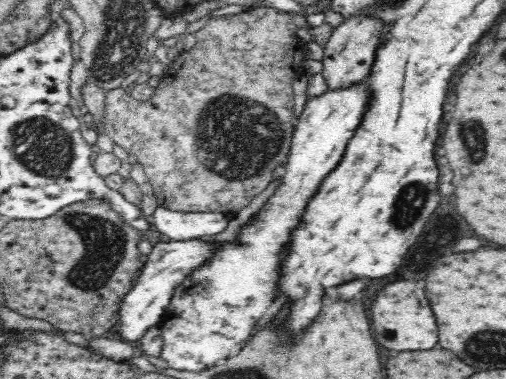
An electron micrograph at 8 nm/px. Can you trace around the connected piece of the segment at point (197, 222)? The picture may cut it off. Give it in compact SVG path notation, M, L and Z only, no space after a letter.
M157 206L150 218L160 231L175 241L187 241L195 237L211 237L227 229L229 219L219 212L171 211Z

